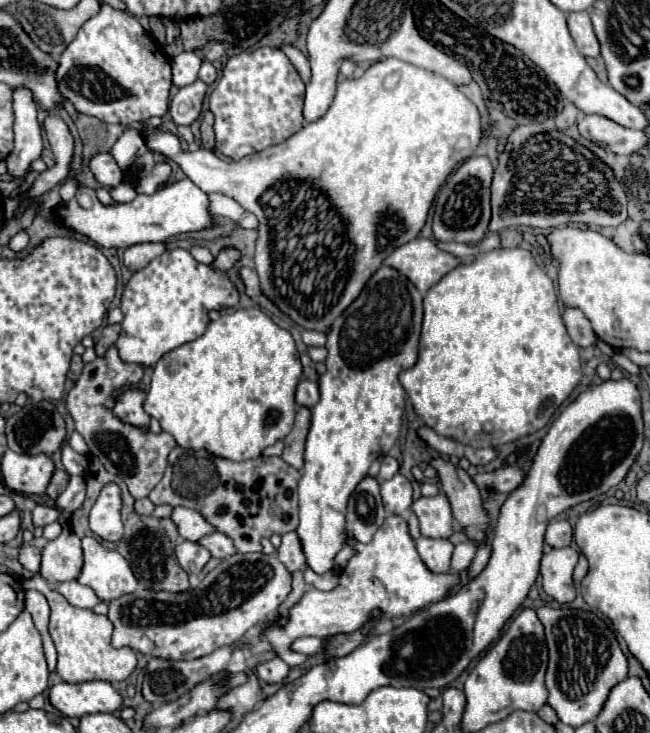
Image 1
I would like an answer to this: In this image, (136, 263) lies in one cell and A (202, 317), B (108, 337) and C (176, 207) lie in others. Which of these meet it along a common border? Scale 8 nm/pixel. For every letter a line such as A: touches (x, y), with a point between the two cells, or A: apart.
A: touches (149, 262)
B: apart
C: touches (143, 242)

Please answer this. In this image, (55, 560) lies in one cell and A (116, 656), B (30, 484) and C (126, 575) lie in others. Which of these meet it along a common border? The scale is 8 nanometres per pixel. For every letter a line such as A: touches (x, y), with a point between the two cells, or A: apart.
A: touches (46, 581)
B: apart
C: touches (83, 558)

